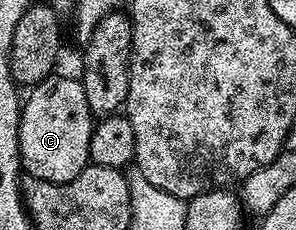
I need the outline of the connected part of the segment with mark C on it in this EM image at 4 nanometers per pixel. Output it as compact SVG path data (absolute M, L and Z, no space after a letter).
M54 73L28 92L21 109L19 121L19 153L24 174L30 179L66 183L75 181L85 167L90 166L89 146L91 133L95 126L93 110L87 105L87 93L83 89L80 78Z

